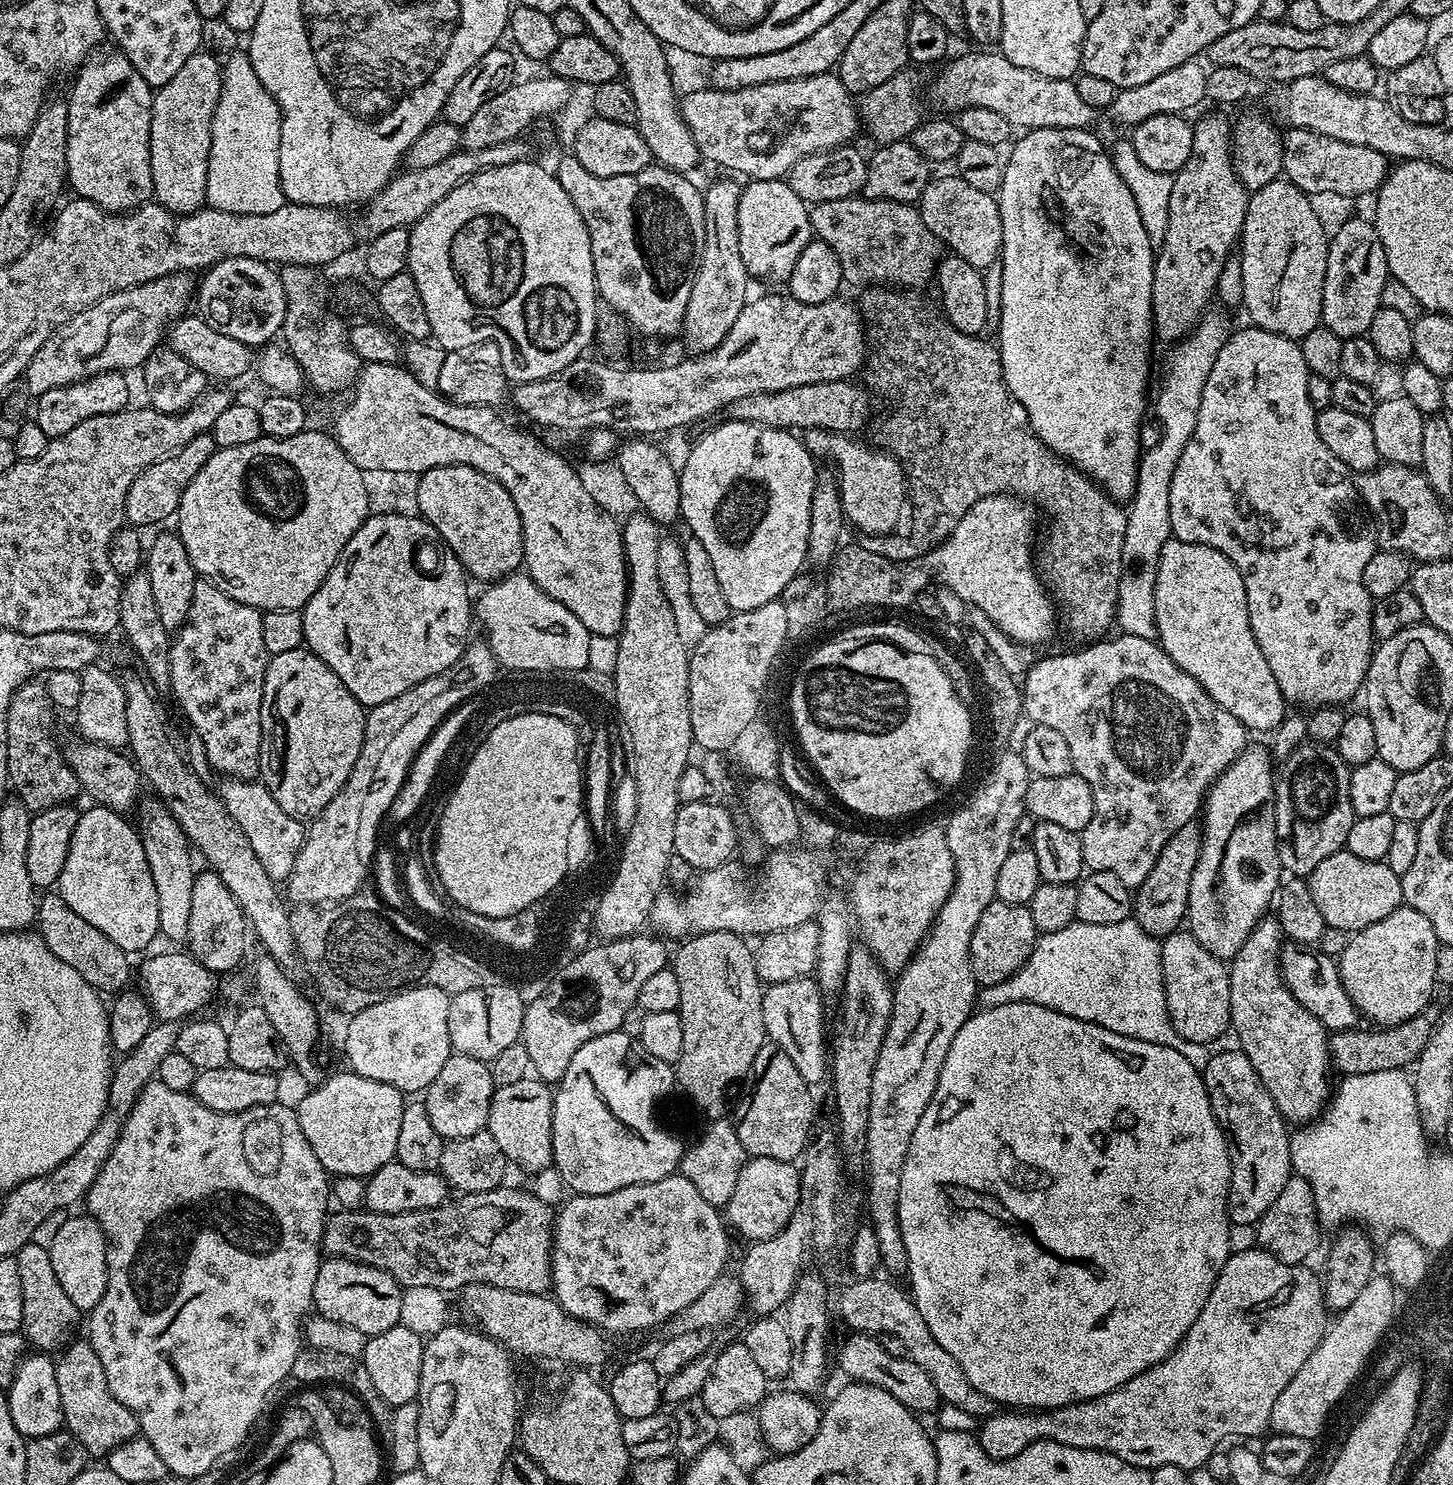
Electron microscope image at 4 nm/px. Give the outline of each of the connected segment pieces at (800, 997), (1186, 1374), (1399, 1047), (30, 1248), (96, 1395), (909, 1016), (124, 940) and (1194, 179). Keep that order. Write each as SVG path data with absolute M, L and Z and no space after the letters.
M812 976L767 985L762 998L762 1022L768 1031L767 1039L773 1044L782 1046L782 1050L790 1054L798 1074L802 1074L802 1078L809 1086L817 1086L816 1084L822 1083L823 1080L825 1083L830 1072L830 1052L826 1047L826 1040L824 1044L824 1003L826 1003L826 997Z
M1251 1246L1245 1252L1233 1251L1229 1256L1226 1266L1218 1274L1214 1282L1214 1290L1210 1292L1210 1298L1206 1298L1206 1306L1202 1306L1202 1314L1190 1326L1190 1330L1180 1339L1180 1344L1165 1358L1152 1368L1148 1368L1142 1374L1130 1378L1121 1388L1110 1390L1110 1394L1102 1394L1098 1398L1083 1400L1077 1404L1067 1404L1064 1408L1050 1408L1047 1410L1000 1410L995 1415L985 1419L979 1426L978 1439L982 1450L992 1460L1009 1460L1014 1454L1026 1450L1039 1440L1053 1440L1062 1442L1062 1446L1078 1446L1082 1450L1098 1450L1099 1452L1109 1452L1126 1462L1130 1462L1139 1468L1154 1469L1158 1466L1178 1466L1188 1469L1188 1436L1213 1436L1215 1432L1220 1432L1220 1416L1240 1416L1240 1412L1271 1412L1274 1409L1275 1399L1282 1394L1282 1390L1298 1373L1299 1368L1311 1356L1311 1352L1319 1346L1321 1337L1326 1331L1324 1324L1324 1312L1326 1305L1324 1302L1324 1290L1322 1280L1308 1269L1308 1266L1293 1266L1282 1262L1271 1252L1264 1251L1259 1246Z
M1421 1014L1383 1030L1372 1026L1357 1026L1331 1033L1328 1037L1328 1055L1332 1057L1333 1069L1337 1073L1340 1072L1341 1077L1345 1077L1354 1074L1375 1074L1377 1070L1407 1069L1415 1065L1433 1032L1433 1021L1428 1021L1426 1017L1427 1015Z
M29 1241L24 1244L22 1250L16 1252L14 1259L18 1266L18 1275L21 1276L23 1298L21 1329L25 1339L42 1352L61 1351L72 1336L68 1328L80 1318L79 1308L63 1293L62 1286L55 1277L47 1248Z
M73 1339L55 1357L56 1377L58 1378L58 1398L64 1415L63 1427L88 1451L89 1457L107 1457L114 1446L122 1446L140 1432L140 1423L129 1408L122 1406L114 1394L110 1394L110 1382L106 1382L106 1370L102 1370L102 1361L94 1354L87 1339Z
M1019 751L1004 752L993 762L992 769L988 772L988 781L969 798L968 804L962 805L949 818L944 833L946 842L950 846L950 854L954 858L956 884L950 890L942 910L938 910L932 929L921 942L916 955L894 980L890 1022L886 1038L882 1038L882 1050L878 1050L878 1062L874 1062L874 1078L870 1078L870 1108L864 1151L866 1169L868 1168L868 1216L872 1219L870 1227L878 1240L878 1254L885 1273L904 1274L908 1271L906 1246L902 1242L898 1222L898 1194L902 1186L902 1166L910 1150L910 1138L914 1138L914 1130L918 1122L922 1122L922 1114L926 1114L930 1098L934 1098L934 1090L938 1086L938 1074L942 1070L942 1062L946 1062L950 1042L954 1042L954 1034L962 1030L962 1026L972 1016L978 1004L978 985L974 978L974 970L970 966L970 938L974 934L974 926L978 926L978 918L982 918L982 910L986 910L986 906L990 906L990 902L996 899L998 870L1012 852L1012 835L1014 826L1018 826L1018 818L1026 815L1024 799L1029 779L1030 774L1022 762Z
M91 806L80 812L74 826L74 838L70 838L70 850L66 854L66 866L58 881L58 894L78 914L86 918L90 926L102 930L110 942L129 954L140 952L160 932L158 922L158 890L154 890L154 878L150 874L150 862L146 862L146 850L140 841L140 833L127 824L125 817L111 808Z
M1204 116L1200 121L1197 119L1192 125L1194 150L1190 150L1186 166L1182 166L1180 171L1172 176L1166 234L1154 256L1152 310L1154 332L1159 339L1161 336L1164 340L1175 341L1195 330L1196 325L1209 311L1208 303L1213 303L1216 296L1216 284L1219 275L1222 274L1223 263L1241 239L1250 192L1239 180L1236 168L1232 164L1232 130L1233 125L1230 120L1228 124L1224 116Z

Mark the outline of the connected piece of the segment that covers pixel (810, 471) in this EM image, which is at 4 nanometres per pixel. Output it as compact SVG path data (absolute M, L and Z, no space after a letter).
M731 418L725 419L725 424L704 432L696 440L696 445L688 452L684 460L684 468L679 469L680 474L680 514L683 523L688 523L691 535L698 542L702 542L706 554L710 554L710 562L718 574L718 586L722 586L722 594L726 594L726 602L730 602L733 612L745 612L754 610L758 606L766 606L766 602L783 597L786 586L794 577L801 575L808 557L808 538L810 534L810 502L814 490L818 487L818 475L816 476L816 464L808 447L804 445L799 435L783 428L767 428L761 424L751 424Z

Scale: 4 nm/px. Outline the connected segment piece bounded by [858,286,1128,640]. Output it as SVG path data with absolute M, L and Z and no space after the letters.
M872 286L869 287L872 288L869 290L869 292L864 292L860 296L860 300L858 299L858 307L860 310L861 317L865 323L865 325L872 326L872 324L876 324L876 328L878 331L880 331L880 341L876 344L876 349L871 349L870 355L867 357L866 360L866 373L868 372L868 384L867 387L871 389L873 393L881 392L884 396L889 396L890 399L892 399L892 409L889 410L888 413L884 416L884 421L881 422L880 425L876 428L876 440L875 443L879 445L881 449L887 450L891 455L895 456L897 460L900 461L903 470L904 475L907 477L906 480L906 496L907 499L910 501L910 512L912 508L912 529L909 530L908 533L903 536L902 533L900 533L900 530L893 531L891 534L887 536L869 536L865 535L862 540L863 547L872 552L876 552L879 556L885 556L886 558L890 558L891 560L915 560L917 556L923 556L926 552L931 552L933 548L936 547L937 544L944 543L945 540L948 539L948 537L951 536L954 527L957 526L958 522L962 517L968 513L970 510L970 506L974 506L974 502L978 502L979 500L982 500L986 498L987 496L999 496L1001 494L1011 494L1013 497L1016 498L1027 498L1029 501L1037 502L1036 500L1040 500L1040 504L1044 508L1048 508L1048 512L1050 515L1053 516L1056 521L1054 521L1050 526L1050 534L1048 536L1048 540L1044 546L1044 554L1042 556L1044 560L1044 572L1042 568L1042 574L1043 577L1047 580L1047 578L1050 580L1049 585L1053 588L1053 591L1058 591L1058 594L1056 593L1057 599L1059 598L1064 601L1068 602L1068 624L1071 628L1071 630L1078 636L1082 638L1086 638L1085 640L1096 640L1100 637L1103 637L1107 632L1105 632L1109 626L1113 625L1113 622L1116 618L1116 599L1118 598L1118 590L1120 589L1120 581L1122 579L1121 572L1120 572L1120 564L1123 565L1125 563L1124 558L1124 543L1126 542L1126 522L1128 521L1128 513L1125 511L1123 507L1117 501L1113 500L1111 496L1108 495L1107 492L1104 491L1103 488L1100 487L1098 484L1093 484L1091 480L1088 479L1087 476L1084 475L1083 472L1080 471L1078 468L1072 467L1071 464L1063 461L1060 459L1059 456L1054 455L1049 448L1042 443L1037 436L1035 436L1032 433L1031 428L1028 427L1028 415L1026 414L1026 410L1022 406L1020 402L1015 400L1014 397L1010 394L1010 390L1006 386L1006 382L1004 381L1004 375L1002 374L1002 358L1000 357L1000 349L997 347L995 343L992 344L988 340L984 340L985 337L983 335L978 336L967 336L966 334L962 334L955 328L953 324L949 324L947 320L944 319L943 315L937 314L936 316L934 313L931 312L930 309L928 309L928 304L926 301L923 300L920 296L904 296L901 298L900 301L897 302L897 304L892 304L892 300L888 296L884 296L885 289L880 286Z

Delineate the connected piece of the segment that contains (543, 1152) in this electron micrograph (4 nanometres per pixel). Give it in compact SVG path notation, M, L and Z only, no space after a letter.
M540 1078L514 1082L514 1086L502 1086L492 1093L492 1105L486 1131L494 1134L494 1142L502 1146L502 1154L513 1165L528 1172L551 1169L552 1163L552 1102L553 1089L547 1088Z

